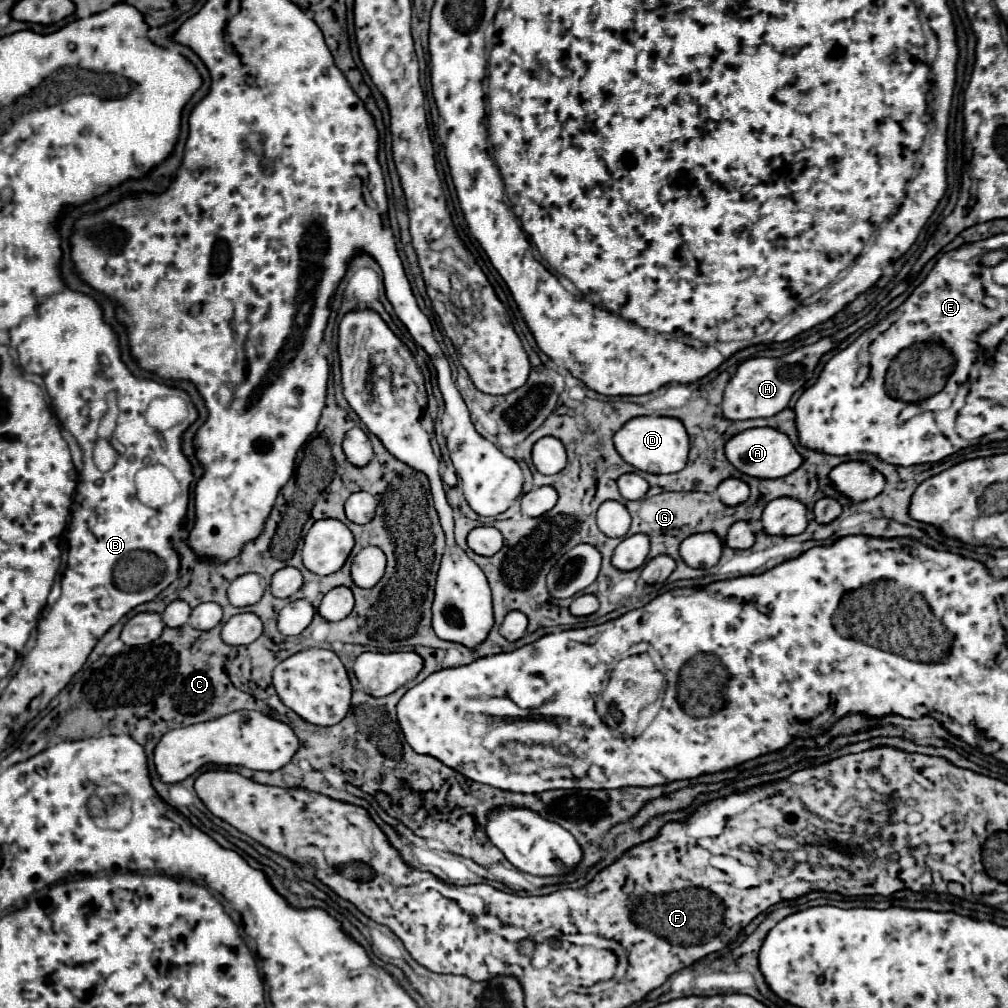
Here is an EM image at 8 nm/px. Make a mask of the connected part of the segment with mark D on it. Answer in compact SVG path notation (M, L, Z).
M635 417L627 421L613 437L619 455L639 471L679 473L689 455L689 437L679 419L673 417Z

